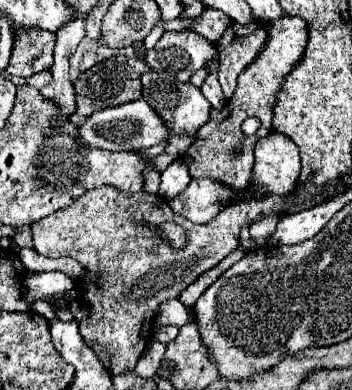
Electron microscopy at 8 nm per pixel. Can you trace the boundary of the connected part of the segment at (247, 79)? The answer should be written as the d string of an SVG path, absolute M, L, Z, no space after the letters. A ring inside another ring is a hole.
M298 17L272 19L266 25L266 29L270 29L270 41L266 41L266 49L262 49L262 53L258 53L258 57L254 59L254 65L248 65L238 75L238 87L234 91L234 97L230 97L220 111L212 109L210 121L198 131L196 141L182 155L182 161L188 165L190 175L194 179L210 177L210 179L222 181L234 189L246 189L250 185L252 167L254 167L254 145L260 137L266 137L272 131L274 93L280 89L284 75L302 57L306 41L308 41L306 23ZM246 117L258 117L262 121L262 127L252 137L244 135L240 129L240 125ZM238 147L240 147L240 153L236 153Z

